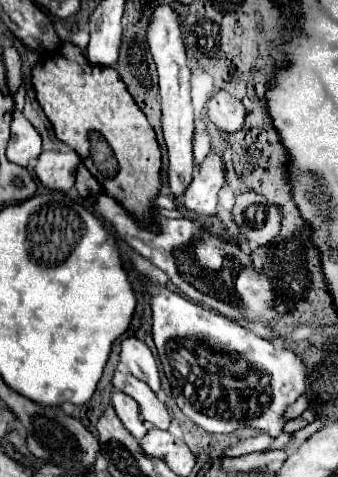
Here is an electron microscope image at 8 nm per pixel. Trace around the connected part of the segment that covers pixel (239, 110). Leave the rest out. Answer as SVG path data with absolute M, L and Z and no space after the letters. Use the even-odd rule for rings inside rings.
M219 91L207 103L207 115L219 129L235 133L245 123L245 105L227 91Z

